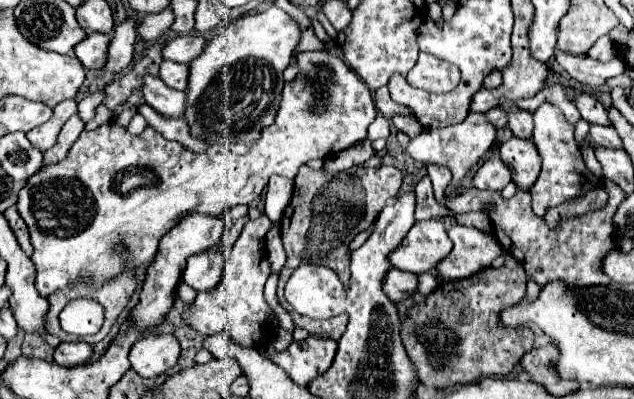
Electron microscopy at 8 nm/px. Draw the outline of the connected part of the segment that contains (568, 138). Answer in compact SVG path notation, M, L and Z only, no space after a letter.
M542 104L536 112L534 112L534 136L532 142L536 144L540 158L542 158L542 172L536 180L536 184L532 186L532 210L536 216L544 216L548 208L560 206L568 200L580 198L584 196L588 190L596 188L600 178L594 176L580 154L578 142L574 138L574 126L566 122L564 114L554 108L552 104Z

